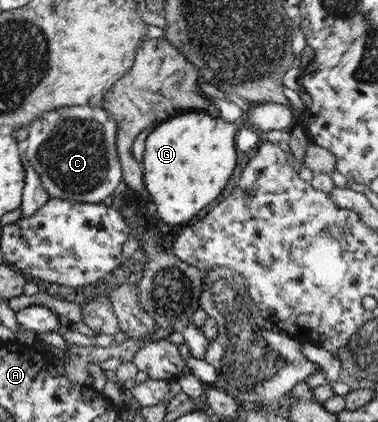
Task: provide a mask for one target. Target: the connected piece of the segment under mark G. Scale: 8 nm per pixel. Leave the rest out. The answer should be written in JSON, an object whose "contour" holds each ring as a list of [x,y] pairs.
{"contour":[[[182,111],[156,124],[144,140],[142,167],[144,173],[142,184],[144,191],[150,195],[156,213],[164,225],[178,225],[188,222],[206,205],[219,198],[222,187],[226,185],[232,171],[235,171],[236,150],[235,136],[238,120],[226,123],[213,111]]]}

